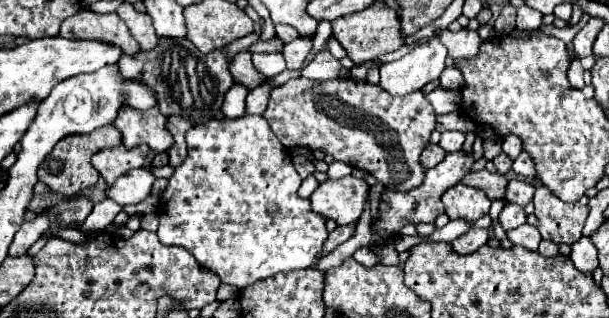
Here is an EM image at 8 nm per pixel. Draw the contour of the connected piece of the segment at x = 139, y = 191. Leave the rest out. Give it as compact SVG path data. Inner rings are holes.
M135 169L123 175L115 187L107 189L107 197L113 199L119 205L129 205L129 203L141 203L151 195L155 175L149 169Z

